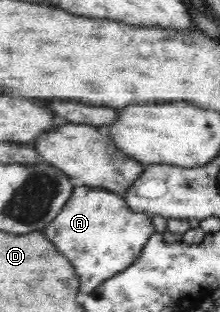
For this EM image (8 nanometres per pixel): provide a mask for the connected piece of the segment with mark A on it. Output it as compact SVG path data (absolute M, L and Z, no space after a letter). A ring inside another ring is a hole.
M76 183L70 199L43 232L73 265L80 282L78 292L85 294L94 292L102 282L131 266L150 236L156 233L151 216L131 210L123 196L80 183Z

